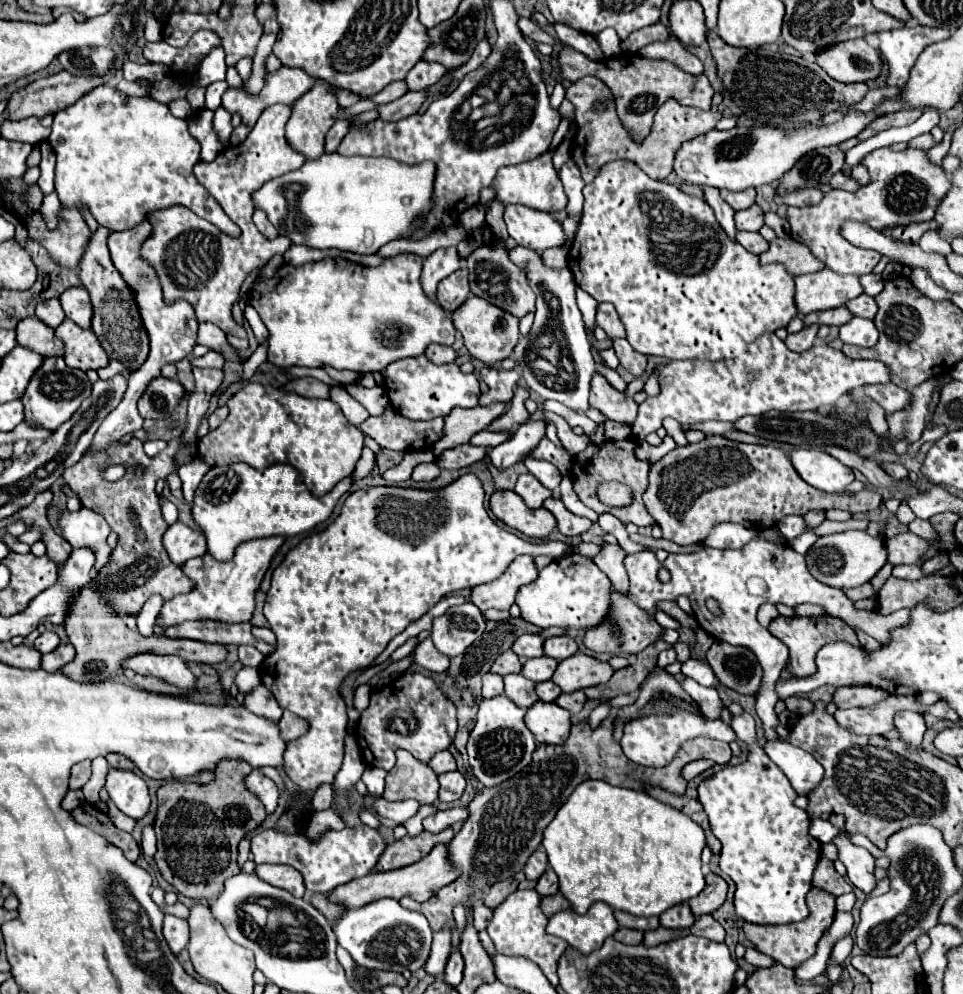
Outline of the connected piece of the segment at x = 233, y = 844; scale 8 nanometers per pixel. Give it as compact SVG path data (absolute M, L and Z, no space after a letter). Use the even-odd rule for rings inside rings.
M220 760L214 780L208 784L196 784L196 782L168 782L158 788L158 812L156 812L156 836L158 836L158 852L154 856L154 862L158 864L160 874L176 886L176 890L192 900L214 900L220 896L220 888L224 888L224 882L238 874L240 868L236 864L238 856L238 842L252 832L264 818L266 810L264 804L254 796L244 784L242 778L252 770L250 764L244 764L244 760Z

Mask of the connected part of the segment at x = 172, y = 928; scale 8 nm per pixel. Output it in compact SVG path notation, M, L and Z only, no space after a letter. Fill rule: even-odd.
M166 916L164 918L164 938L174 954L180 954L188 944L188 922L184 918Z

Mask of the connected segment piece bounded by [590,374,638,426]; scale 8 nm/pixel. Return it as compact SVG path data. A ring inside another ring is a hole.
M594 374L594 378L592 378L590 406L600 410L608 420L616 420L616 422L626 424L626 426L636 422L638 404L632 398L622 396L622 392L614 390L606 382L606 378L602 378L600 374Z

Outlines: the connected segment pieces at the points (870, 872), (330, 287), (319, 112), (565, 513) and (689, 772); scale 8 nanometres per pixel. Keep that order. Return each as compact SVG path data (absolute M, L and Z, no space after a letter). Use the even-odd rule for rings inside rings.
M848 832L838 834L832 842L838 848L838 860L846 866L850 882L856 888L860 888L860 890L864 890L868 894L876 886L876 880L874 880L874 856L866 848L856 846L850 840Z
M398 254L388 258L376 268L354 264L344 258L324 258L318 262L308 262L302 266L282 264L276 274L252 288L248 304L252 304L262 322L270 332L270 362L288 366L334 366L338 370L356 372L376 372L384 370L390 362L424 354L432 344L454 344L454 326L450 316L424 296L420 286L422 258L416 254Z
M318 82L314 84L312 90L308 90L302 98L298 98L292 106L292 116L286 124L286 140L288 144L300 152L304 158L308 160L316 160L324 154L324 136L330 130L330 126L334 124L334 120L338 118L338 102L336 96L332 94L332 90L328 88L326 82Z
M550 496L548 500L544 500L544 508L548 508L554 514L556 522L558 522L558 530L566 536L584 534L592 526L592 522L588 518L576 516L570 510L566 510L566 506L562 504L562 500L558 496Z
M709 759L696 760L687 764L682 769L681 775L685 780L690 781L708 768L713 767L714 765L715 763Z

